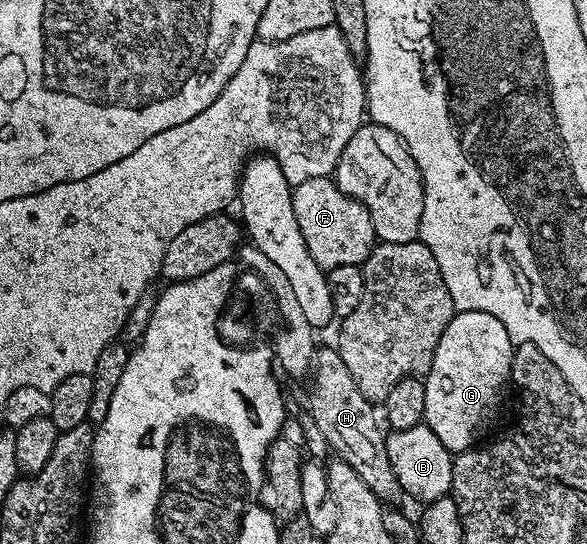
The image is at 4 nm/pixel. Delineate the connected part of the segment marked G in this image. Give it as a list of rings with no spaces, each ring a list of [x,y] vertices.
[[[485,311],[456,312],[449,327],[445,327],[445,335],[441,335],[441,343],[437,343],[431,369],[423,381],[423,420],[452,455],[476,448],[486,438],[483,436],[487,428],[499,413],[503,388],[511,381],[514,354],[505,323]]]

